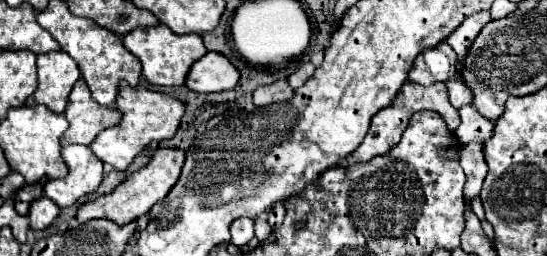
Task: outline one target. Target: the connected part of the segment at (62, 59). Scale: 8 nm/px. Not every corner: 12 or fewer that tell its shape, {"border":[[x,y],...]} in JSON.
{"border":[[67,52],[37,56],[39,86],[31,96],[61,114],[79,66]]}

